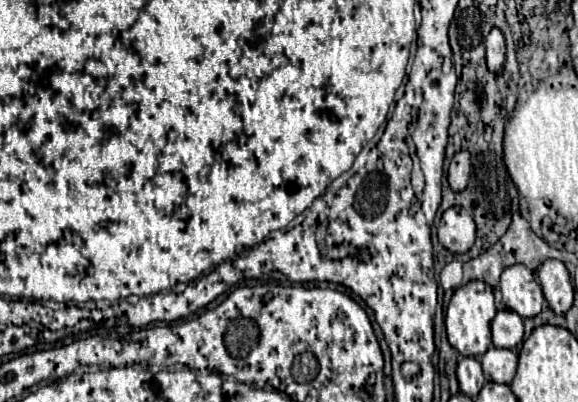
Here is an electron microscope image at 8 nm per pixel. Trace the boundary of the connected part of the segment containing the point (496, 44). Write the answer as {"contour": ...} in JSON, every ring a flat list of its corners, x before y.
{"contour":[[492,28,490,34,486,36,486,60,488,60,488,68,492,72,502,72,504,52,506,52,504,36,498,28]]}

